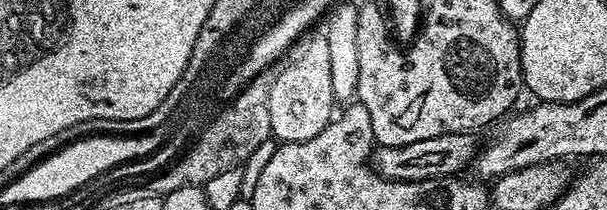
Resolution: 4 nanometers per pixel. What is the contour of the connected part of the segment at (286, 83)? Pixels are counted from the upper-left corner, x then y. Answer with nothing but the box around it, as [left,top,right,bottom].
[271,29,335,143]

